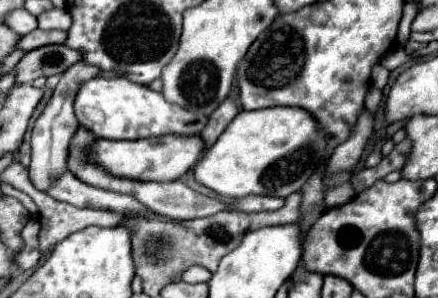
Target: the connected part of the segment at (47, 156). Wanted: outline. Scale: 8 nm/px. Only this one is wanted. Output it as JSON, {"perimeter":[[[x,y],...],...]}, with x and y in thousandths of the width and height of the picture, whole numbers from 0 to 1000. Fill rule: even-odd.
{"perimeter":[[[178,205],[174,218],[164,218],[137,265],[137,279],[128,285],[110,352],[100,359],[96,386],[82,399],[78,433],[73,433],[73,547],[68,547],[68,601],[78,614],[82,634],[105,641],[114,628],[114,614],[123,607],[123,594],[132,594],[142,574],[151,574],[151,513],[155,513],[155,480],[164,466],[164,453],[178,433],[178,399],[164,386],[164,346],[169,326],[178,312],[183,279],[224,258],[228,232],[215,218],[196,218],[187,205]]]}

